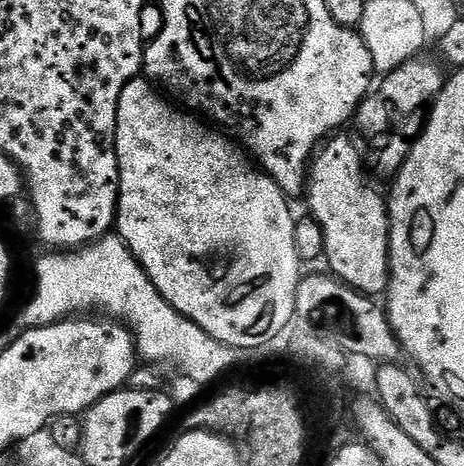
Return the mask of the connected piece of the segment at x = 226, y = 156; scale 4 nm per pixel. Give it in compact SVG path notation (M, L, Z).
M146 77L132 78L121 92L121 100L117 104L117 132L115 133L115 151L119 161L119 207L115 213L115 226L118 237L129 248L129 252L141 264L141 268L153 280L157 292L165 296L165 300L181 316L193 320L213 340L226 346L233 346L240 352L258 351L273 336L283 333L292 325L295 318L295 296L297 284L301 277L301 263L297 244L295 243L296 215L291 215L291 206L288 195L284 194L267 174L259 169L258 165L234 141L226 138L226 133L206 126L206 121L198 122L190 113L178 110Z

